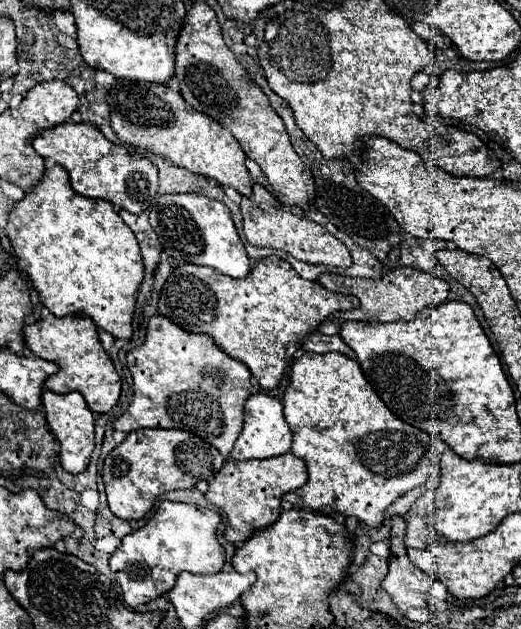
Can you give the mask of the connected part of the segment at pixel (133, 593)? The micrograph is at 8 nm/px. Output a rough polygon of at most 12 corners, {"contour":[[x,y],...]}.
{"contour":[[161,502],[109,558],[127,606],[219,572],[221,516]]}

